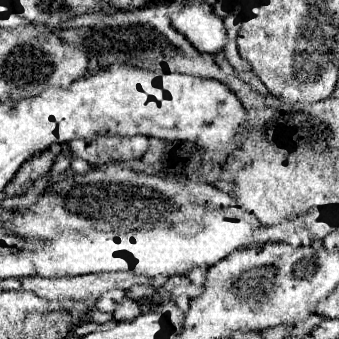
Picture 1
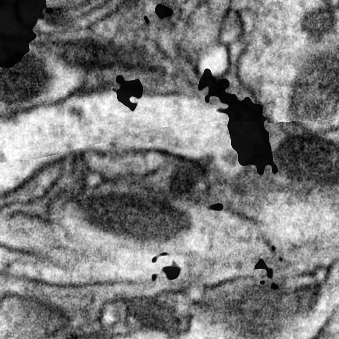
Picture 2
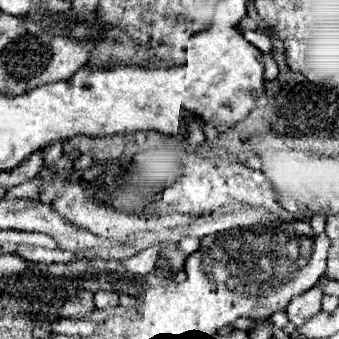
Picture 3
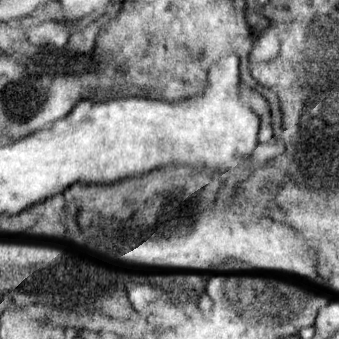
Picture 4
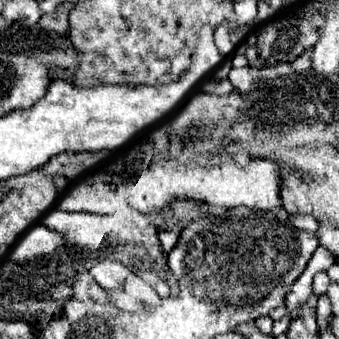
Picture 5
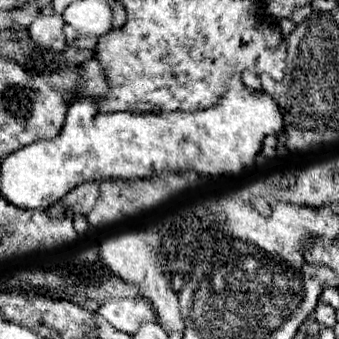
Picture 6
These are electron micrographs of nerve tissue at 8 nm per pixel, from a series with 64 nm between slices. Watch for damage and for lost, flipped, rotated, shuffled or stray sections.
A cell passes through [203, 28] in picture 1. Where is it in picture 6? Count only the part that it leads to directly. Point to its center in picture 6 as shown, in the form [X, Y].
[124, 142]

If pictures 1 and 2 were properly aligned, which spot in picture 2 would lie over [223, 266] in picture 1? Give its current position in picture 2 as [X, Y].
[227, 287]

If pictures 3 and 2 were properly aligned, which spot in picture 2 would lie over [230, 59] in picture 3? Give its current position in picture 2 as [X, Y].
[213, 115]

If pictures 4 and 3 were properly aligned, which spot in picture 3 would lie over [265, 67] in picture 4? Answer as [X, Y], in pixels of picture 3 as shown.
[272, 5]

